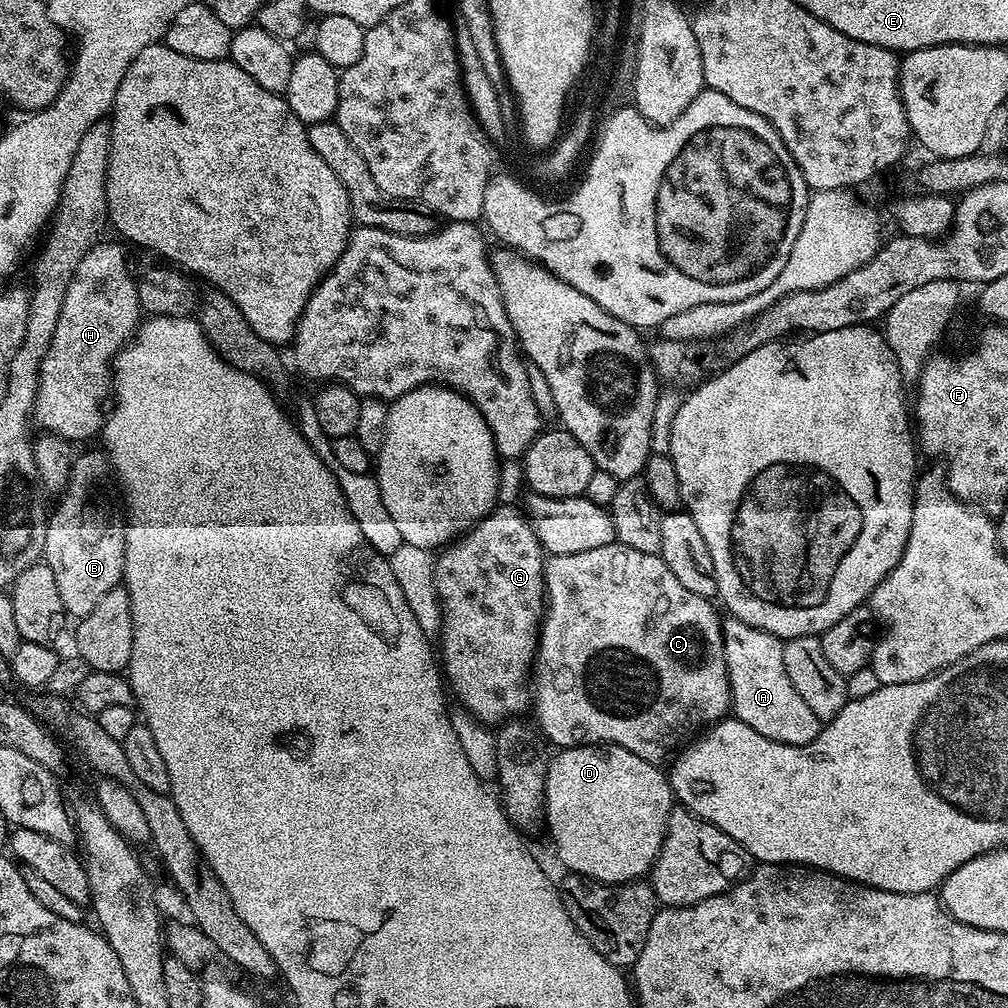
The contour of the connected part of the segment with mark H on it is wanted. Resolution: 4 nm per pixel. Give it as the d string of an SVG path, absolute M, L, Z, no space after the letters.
M101 242L95 244L86 254L86 258L82 258L82 262L78 262L78 270L74 270L74 278L70 282L70 290L66 290L66 302L62 302L62 314L58 314L58 330L54 330L54 342L50 342L50 350L46 350L46 358L42 358L42 366L40 367L40 381L38 382L38 390L36 391L36 407L34 409L35 423L40 423L45 433L53 436L61 436L62 439L69 442L77 442L76 440L88 440L92 435L99 433L102 428L102 415L100 416L100 407L104 404L104 399L108 396L108 376L110 380L110 369L113 367L114 361L120 355L120 351L126 347L129 340L136 335L137 328L142 323L142 309L140 307L140 299L138 298L138 290L136 289L137 277L132 276L132 272L128 269L128 256L124 253L125 245L107 244Z

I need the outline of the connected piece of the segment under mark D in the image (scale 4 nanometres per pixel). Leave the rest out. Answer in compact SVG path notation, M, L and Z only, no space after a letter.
M581 744L578 748L565 748L557 751L548 761L548 773L546 774L546 786L544 787L544 820L548 824L548 832L556 843L556 856L565 864L569 873L577 876L585 876L591 880L597 880L603 884L630 884L633 880L647 877L651 873L654 862L660 856L664 831L668 825L668 819L674 807L672 785L669 784L665 769L657 766L646 758L638 758L638 754L630 754L617 744L597 746L594 744Z

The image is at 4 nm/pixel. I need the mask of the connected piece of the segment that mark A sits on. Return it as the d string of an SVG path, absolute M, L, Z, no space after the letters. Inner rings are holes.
M735 618L723 621L724 657L732 695L731 711L735 719L746 722L746 726L758 730L762 738L782 742L790 746L806 746L818 738L822 721L802 702L794 682L786 674L782 663L784 641L779 636L758 630Z

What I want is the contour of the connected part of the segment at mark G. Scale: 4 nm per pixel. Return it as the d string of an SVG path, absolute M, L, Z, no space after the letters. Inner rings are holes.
M497 506L492 509L490 516L484 517L476 523L476 527L465 532L455 542L447 545L435 557L436 562L436 592L440 595L440 631L438 641L440 648L444 651L443 671L446 673L446 680L452 683L456 696L461 700L463 711L475 716L481 724L499 726L509 718L520 718L530 708L530 677L534 672L534 661L536 658L536 645L540 634L540 625L546 611L546 593L544 590L544 565L546 553L544 547L538 542L538 538L532 529L532 523L528 521L527 515L516 508L503 508Z

